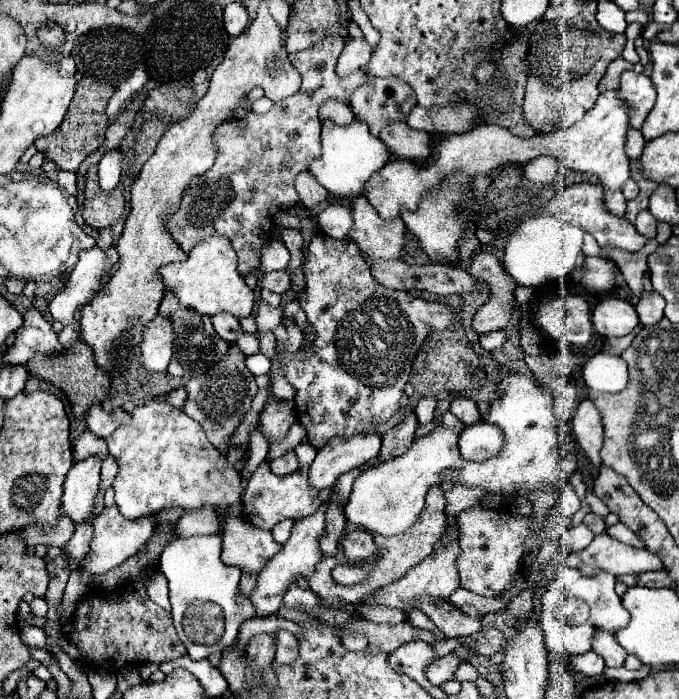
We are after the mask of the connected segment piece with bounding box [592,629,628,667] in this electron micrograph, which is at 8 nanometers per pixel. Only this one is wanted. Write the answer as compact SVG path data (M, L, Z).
M598 629L594 633L592 639L592 649L604 659L604 663L608 667L622 667L624 659L626 659L626 651L616 643L616 639L612 639L612 635L608 635L608 631Z

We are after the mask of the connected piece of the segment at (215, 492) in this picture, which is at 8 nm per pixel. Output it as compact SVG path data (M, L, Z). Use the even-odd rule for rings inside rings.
M150 401L136 407L130 413L130 421L120 425L108 439L108 453L118 463L118 475L112 483L116 491L116 505L126 519L140 519L164 509L180 507L182 511L194 511L202 507L212 507L216 513L240 503L242 479L240 473L228 463L228 459L206 439L204 429L184 415L184 411L168 405L166 401Z

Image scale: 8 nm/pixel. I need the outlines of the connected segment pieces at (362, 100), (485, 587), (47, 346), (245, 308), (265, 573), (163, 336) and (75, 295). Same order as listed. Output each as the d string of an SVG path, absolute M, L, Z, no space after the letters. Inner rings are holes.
M368 75L366 83L352 93L350 105L354 117L368 123L372 135L378 135L384 123L406 121L416 105L416 95L408 83L396 77Z
M472 507L468 511L462 511L456 517L456 523L460 527L462 553L458 559L458 571L462 587L484 597L498 595L504 589L512 587L520 571L524 541L532 531L532 519L512 517L507 509L490 511L482 507Z
M30 309L24 315L22 327L16 331L16 343L2 357L4 365L22 365L30 359L30 355L52 355L60 353L62 345L52 331L52 325L40 315L40 311Z
M220 235L206 237L188 253L186 261L162 267L160 275L166 289L170 289L180 299L182 305L202 315L212 317L220 311L232 313L236 319L244 319L252 315L256 295L254 295L254 289L250 289L244 283L244 277L238 273L236 253L232 249L232 243L228 243L226 237L220 237Z
M328 503L322 505L320 511L316 511L316 515L310 515L310 517L304 517L304 519L298 519L292 527L292 535L290 539L282 545L282 551L270 559L270 563L266 563L266 567L258 573L258 581L256 581L256 587L252 589L250 593L250 601L252 605L260 611L258 617L268 617L268 615L274 615L274 611L280 609L282 605L282 597L284 593L288 591L290 585L294 585L300 577L308 577L312 575L316 563L322 559L322 551L320 551L320 537L324 533L324 511L326 511ZM264 597L264 603L256 605L256 599Z
M156 315L144 329L140 343L140 365L148 371L166 371L172 357L172 323Z
M98 247L82 251L80 259L70 275L70 281L62 293L58 293L50 301L50 313L62 325L72 323L72 315L78 307L92 301L92 297L100 291L106 277L102 277L106 267L106 253Z

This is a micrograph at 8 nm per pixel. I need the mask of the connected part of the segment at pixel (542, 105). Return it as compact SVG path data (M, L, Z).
M528 75L524 117L528 125L538 133L552 133L566 129L584 117L584 109L574 101L570 93L550 87L536 75Z

